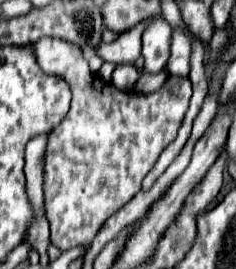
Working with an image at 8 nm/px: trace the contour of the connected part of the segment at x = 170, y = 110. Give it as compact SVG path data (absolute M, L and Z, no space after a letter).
M39 39L35 45L37 61L45 73L61 75L71 85L71 109L65 119L49 133L47 149L43 155L43 193L45 209L51 225L51 243L63 253L73 247L87 247L93 243L97 229L107 217L117 213L125 203L129 203L141 189L141 181L153 169L163 149L175 139L185 111L191 99L189 77L169 75L161 89L149 95L133 95L115 89L111 83L101 81L89 71L85 53L81 47L61 41L61 39Z

